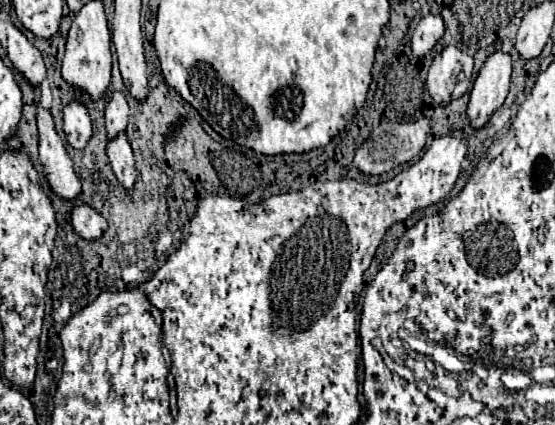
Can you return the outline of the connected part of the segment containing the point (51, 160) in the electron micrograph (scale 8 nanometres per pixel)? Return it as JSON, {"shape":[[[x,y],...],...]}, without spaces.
{"shape":[[[38,106],[36,118],[38,118],[38,132],[40,132],[40,162],[44,164],[46,180],[58,196],[72,200],[82,190],[74,174],[72,160],[64,148],[64,142],[54,128],[54,116],[48,108]]]}

